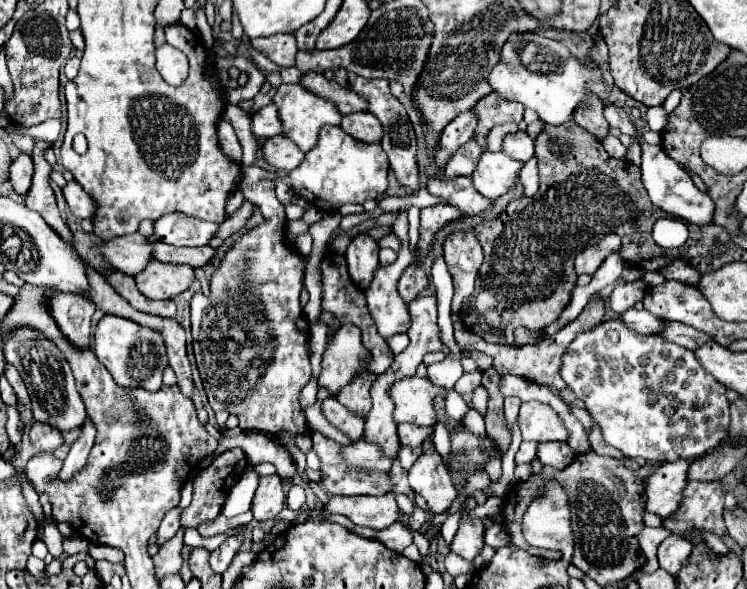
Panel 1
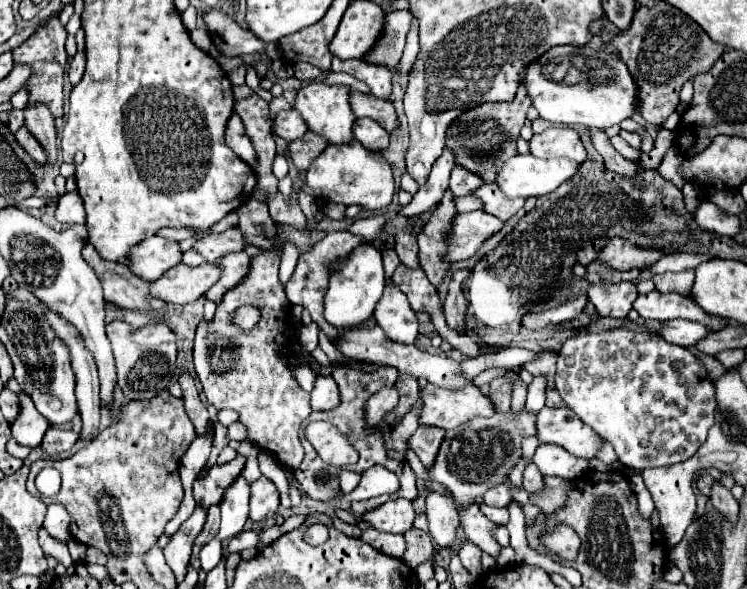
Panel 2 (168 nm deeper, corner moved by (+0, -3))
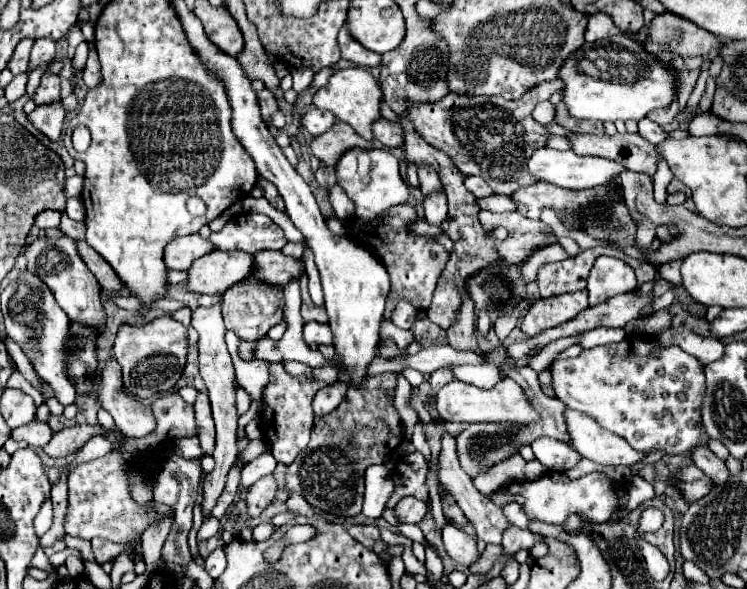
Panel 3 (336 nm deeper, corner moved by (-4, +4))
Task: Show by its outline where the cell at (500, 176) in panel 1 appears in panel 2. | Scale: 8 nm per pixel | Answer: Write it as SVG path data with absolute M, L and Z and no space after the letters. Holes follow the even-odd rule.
M513 156L499 172L497 186L507 196L543 196L579 174L579 164L569 158L543 160L535 156Z

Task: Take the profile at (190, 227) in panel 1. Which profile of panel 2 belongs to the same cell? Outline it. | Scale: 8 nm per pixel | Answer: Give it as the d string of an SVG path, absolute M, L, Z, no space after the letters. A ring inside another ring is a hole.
M231 228L231 230L225 230L221 234L205 234L203 238L197 240L195 250L207 262L215 262L215 260L223 258L225 254L241 252L245 246L249 246L249 242L245 240L243 232L239 228Z

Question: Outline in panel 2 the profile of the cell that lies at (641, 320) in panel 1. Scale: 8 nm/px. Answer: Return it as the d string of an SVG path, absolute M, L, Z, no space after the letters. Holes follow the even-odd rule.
M671 320L665 322L659 330L659 336L665 338L671 344L679 344L679 346L693 346L699 340L703 340L705 336L709 336L711 328L699 322L691 322L691 320Z

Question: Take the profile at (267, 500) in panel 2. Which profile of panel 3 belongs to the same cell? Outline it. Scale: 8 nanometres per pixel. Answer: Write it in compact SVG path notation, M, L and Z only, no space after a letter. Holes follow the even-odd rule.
M273 475L261 477L255 485L251 485L247 491L247 507L251 517L261 515L261 511L273 503L275 495L277 495L277 481Z

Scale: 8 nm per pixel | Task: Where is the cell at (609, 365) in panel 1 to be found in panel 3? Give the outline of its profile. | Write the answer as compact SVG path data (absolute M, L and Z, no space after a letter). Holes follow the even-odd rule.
M633 335L555 363L551 377L557 399L569 409L593 417L601 427L623 437L633 449L681 455L699 445L705 393L703 365L679 345L661 345L655 337Z

